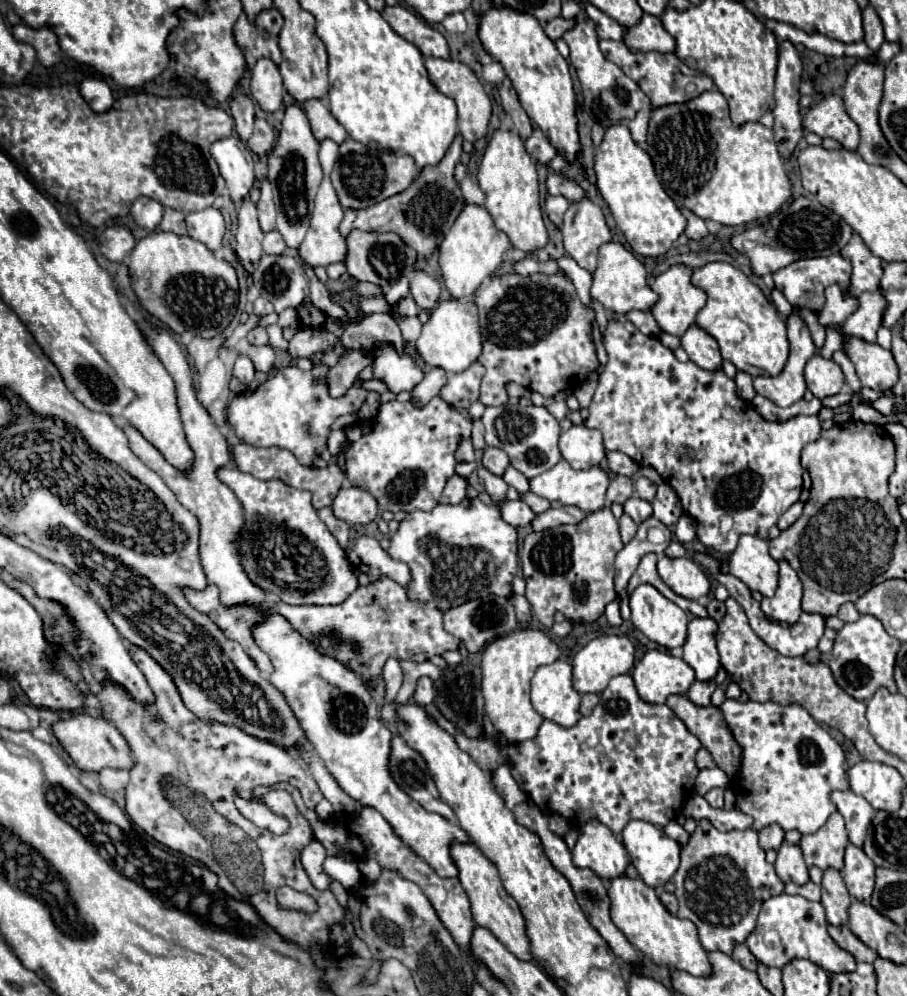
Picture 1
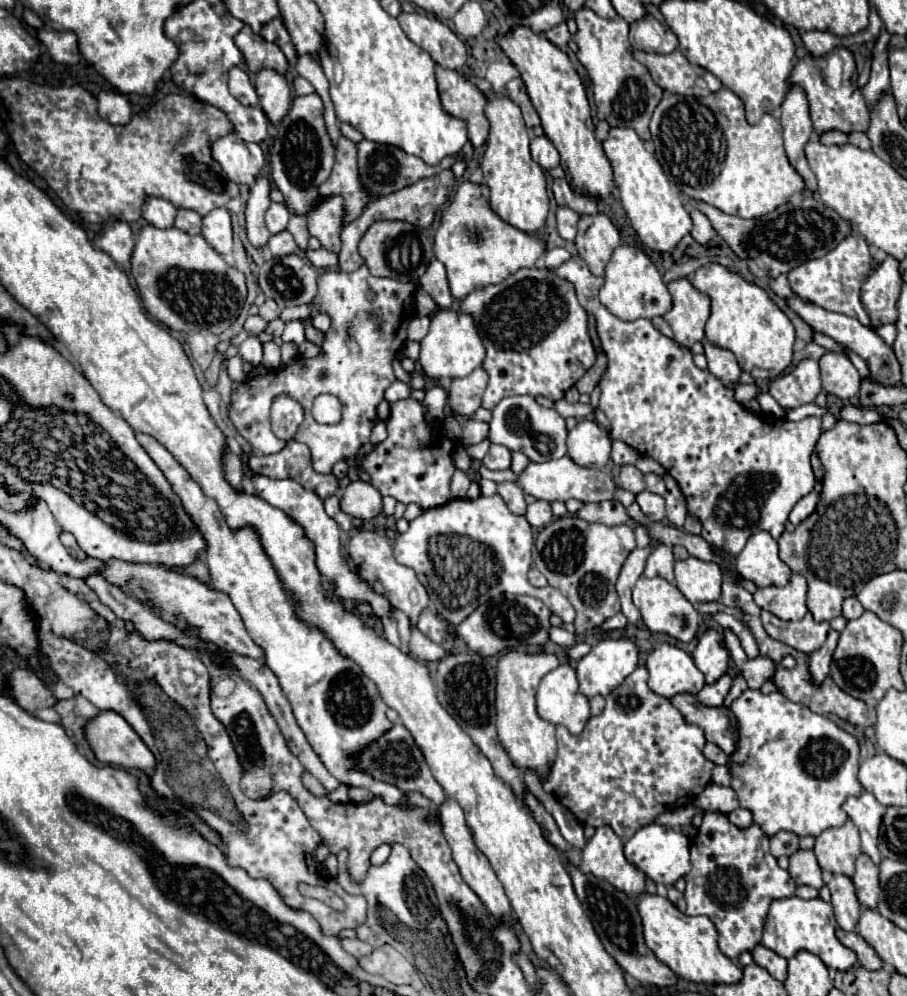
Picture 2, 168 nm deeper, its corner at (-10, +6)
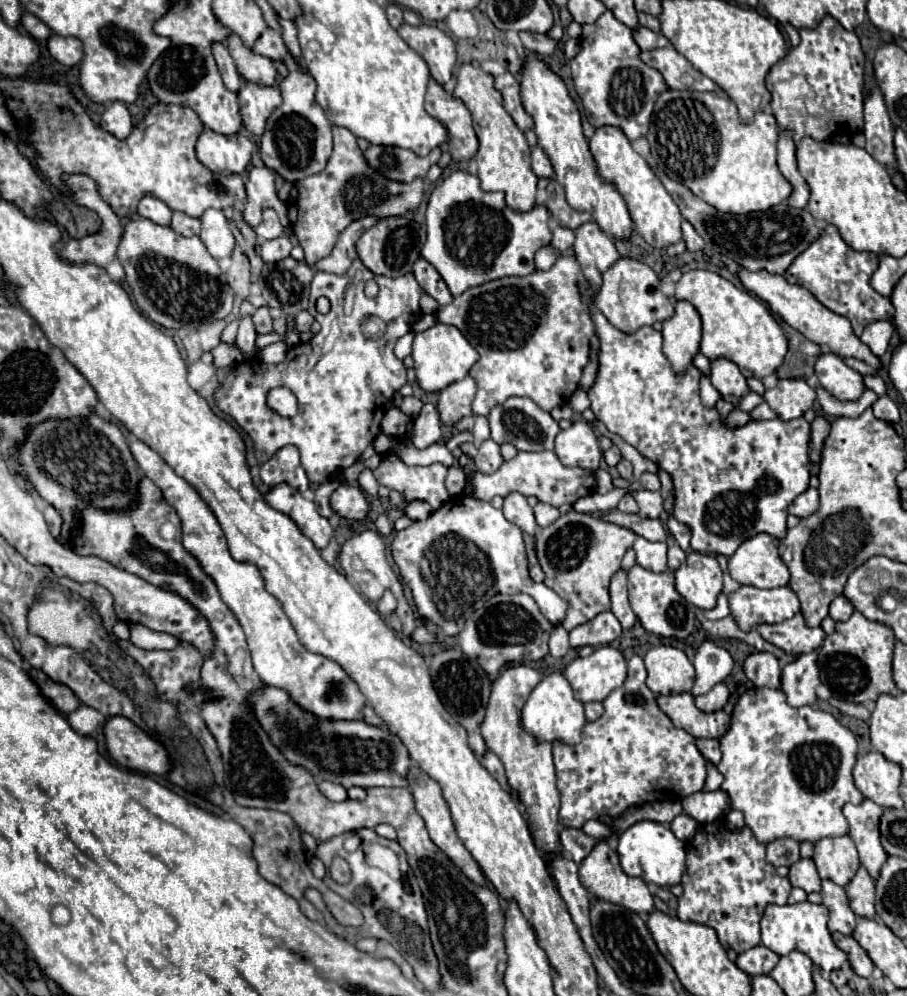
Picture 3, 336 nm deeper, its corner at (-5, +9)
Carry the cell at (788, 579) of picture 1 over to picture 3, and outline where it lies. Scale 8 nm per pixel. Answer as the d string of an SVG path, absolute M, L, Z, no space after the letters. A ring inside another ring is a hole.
M741 586L727 596L733 620L743 632L759 624L779 624L799 612L799 600L789 586L761 590L755 586Z

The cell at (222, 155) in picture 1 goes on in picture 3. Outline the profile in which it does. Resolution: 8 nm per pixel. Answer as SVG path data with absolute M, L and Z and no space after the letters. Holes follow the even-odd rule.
M205 128L197 140L197 160L217 174L243 174L251 162L253 142L243 134L223 136Z

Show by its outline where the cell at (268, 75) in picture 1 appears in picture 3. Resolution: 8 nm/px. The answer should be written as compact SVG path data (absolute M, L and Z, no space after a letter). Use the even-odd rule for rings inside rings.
M245 82L239 88L239 114L241 124L255 136L261 136L265 130L265 122L273 108L281 104L281 92L277 86L261 88L257 84Z

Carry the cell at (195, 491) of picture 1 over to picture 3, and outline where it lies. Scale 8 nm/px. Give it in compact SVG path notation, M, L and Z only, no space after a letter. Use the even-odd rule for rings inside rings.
M135 440L129 448L139 470L163 490L165 500L169 500L169 504L177 510L183 522L183 546L193 552L197 560L201 560L205 572L213 576L221 592L221 600L239 620L253 658L253 668L259 678L265 684L285 688L293 696L293 700L301 704L301 708L309 708L309 712L317 712L317 716L329 716L331 720L359 720L361 708L365 706L365 696L361 694L357 684L337 662L305 650L295 634L293 624L283 614L279 600L265 590L259 568L253 564L241 564L231 558L225 538L219 538L221 526L209 506L197 494L197 490L191 488L183 478L179 478L147 444Z

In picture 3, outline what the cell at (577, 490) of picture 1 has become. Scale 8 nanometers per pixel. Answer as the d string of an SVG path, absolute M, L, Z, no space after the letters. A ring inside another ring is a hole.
M517 452L515 458L503 462L503 466L493 474L481 474L473 472L467 478L467 484L471 488L471 496L491 502L493 496L509 496L511 492L519 492L523 496L535 496L541 502L561 506L561 504L573 504L577 498L587 496L595 490L595 474L585 468L567 468L559 462L555 452Z

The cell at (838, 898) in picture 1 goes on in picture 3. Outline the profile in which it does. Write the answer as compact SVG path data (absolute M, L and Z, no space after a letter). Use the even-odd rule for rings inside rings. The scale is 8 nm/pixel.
M825 880L821 888L821 896L823 896L823 906L829 910L829 922L827 922L829 932L851 934L855 930L857 916L849 908L845 888L833 884L831 880Z

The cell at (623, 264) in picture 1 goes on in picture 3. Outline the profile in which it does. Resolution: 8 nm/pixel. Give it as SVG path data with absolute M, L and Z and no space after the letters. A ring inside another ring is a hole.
M619 258L607 272L603 272L603 284L595 300L597 310L623 334L635 334L641 326L651 326L673 316L675 302L661 292L659 276L647 266L631 258Z

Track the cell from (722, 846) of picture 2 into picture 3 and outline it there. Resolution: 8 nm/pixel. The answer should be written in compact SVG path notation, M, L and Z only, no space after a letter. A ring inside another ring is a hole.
M721 822L699 826L695 838L689 842L687 848L687 868L681 878L681 886L685 892L679 898L677 918L683 922L695 922L713 928L721 946L733 948L737 954L761 944L759 920L765 908L769 904L785 904L791 892L789 880L779 878L775 868L765 860L765 846L757 842L751 828L743 828L741 832L729 832Z

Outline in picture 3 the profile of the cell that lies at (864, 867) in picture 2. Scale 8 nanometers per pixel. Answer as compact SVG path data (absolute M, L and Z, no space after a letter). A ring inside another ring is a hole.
M861 866L855 878L845 888L849 896L849 906L857 916L875 918L875 882Z

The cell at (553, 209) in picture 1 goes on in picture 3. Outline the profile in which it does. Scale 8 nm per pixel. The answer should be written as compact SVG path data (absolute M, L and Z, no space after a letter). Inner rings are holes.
M553 228L553 238L551 238L551 246L557 252L565 252L567 248L571 248L575 242L575 232L569 232L567 228Z

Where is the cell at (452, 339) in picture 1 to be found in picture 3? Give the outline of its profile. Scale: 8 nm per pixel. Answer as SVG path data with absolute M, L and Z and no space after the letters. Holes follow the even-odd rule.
M435 324L427 332L421 332L413 340L415 350L415 374L417 384L425 392L441 392L449 384L465 378L471 370L471 366L477 362L477 352L471 348L471 344L461 336L461 332L447 324Z

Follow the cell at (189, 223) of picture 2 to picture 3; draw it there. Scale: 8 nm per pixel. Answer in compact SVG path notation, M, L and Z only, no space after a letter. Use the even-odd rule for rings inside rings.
M173 212L171 228L173 228L177 234L183 234L183 236L197 236L199 230L201 230L201 220L199 220L199 218L185 216L183 212Z

